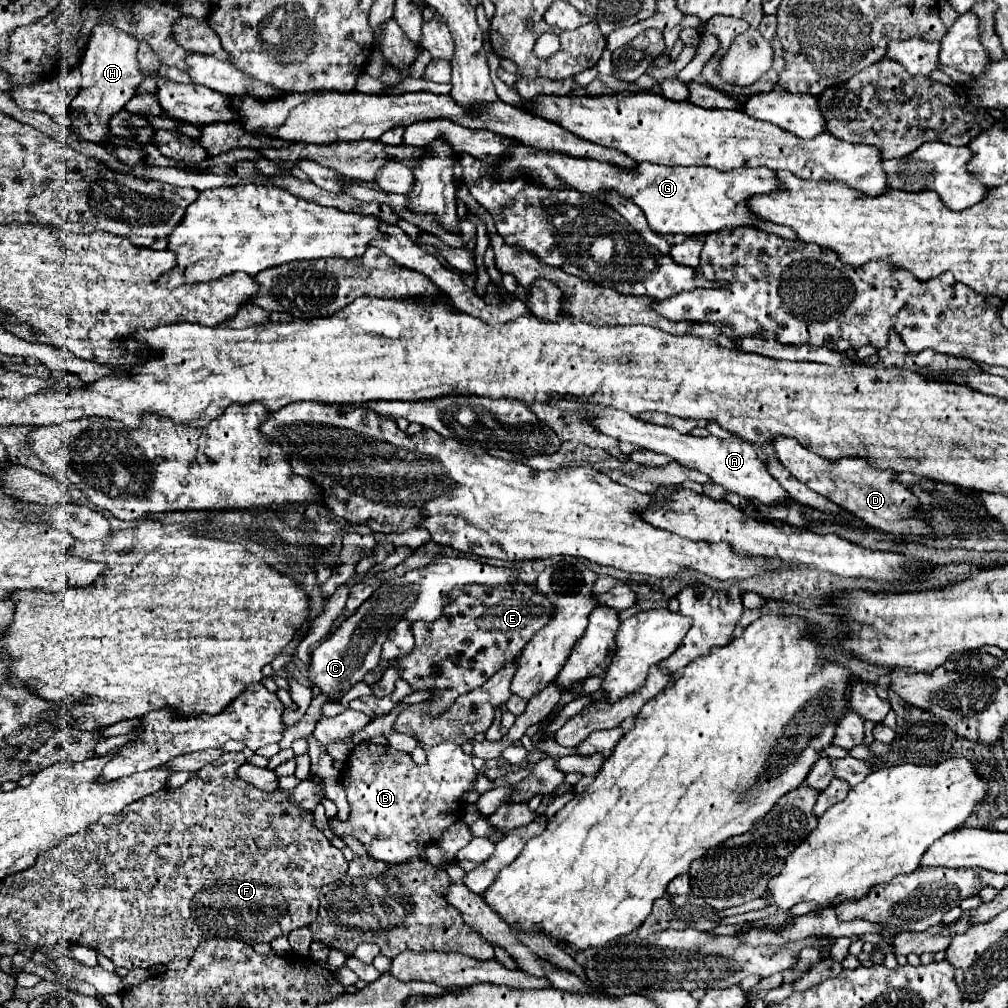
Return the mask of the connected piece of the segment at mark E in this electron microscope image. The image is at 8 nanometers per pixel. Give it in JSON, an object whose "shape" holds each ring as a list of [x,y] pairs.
{"shape":[[[512,579],[506,587],[464,585],[460,589],[452,589],[448,593],[448,599],[450,601],[444,605],[438,621],[432,623],[414,621],[410,625],[416,645],[408,655],[400,655],[396,659],[396,667],[400,669],[400,679],[404,679],[412,687],[412,691],[434,693],[430,699],[426,699],[428,705],[424,705],[422,709],[422,713],[428,717],[440,717],[454,705],[454,701],[460,695],[478,689],[478,685],[484,685],[496,671],[512,663],[522,653],[530,637],[542,627],[546,627],[546,623],[554,615],[554,605],[548,601],[548,597],[540,593],[534,585],[526,585],[518,579]]]}

